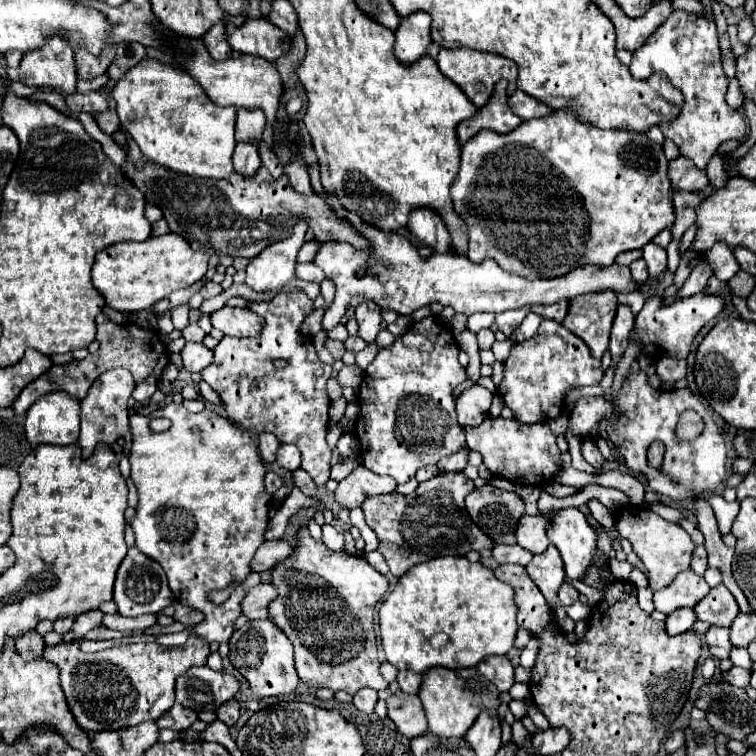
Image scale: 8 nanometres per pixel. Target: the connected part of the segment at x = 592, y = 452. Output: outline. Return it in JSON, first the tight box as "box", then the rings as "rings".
{"box":[582,428,604,468],"rings":[[[592,428],[592,430],[590,430],[592,438],[584,440],[584,444],[582,444],[582,456],[584,456],[584,460],[586,460],[588,464],[592,464],[594,468],[602,468],[602,464],[604,464],[602,454],[600,454],[598,448],[594,446],[594,436],[598,434],[598,430],[600,430],[600,428]]]}

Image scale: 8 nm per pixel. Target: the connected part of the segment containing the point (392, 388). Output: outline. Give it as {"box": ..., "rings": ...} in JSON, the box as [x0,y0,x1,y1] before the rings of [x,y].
{"box":[356,314,466,484],"rings":[[[430,314],[420,322],[414,322],[406,334],[398,336],[388,348],[378,350],[374,362],[366,368],[358,390],[360,416],[356,424],[356,436],[360,440],[360,460],[366,468],[376,474],[388,474],[398,484],[408,482],[416,476],[422,466],[438,464],[444,456],[456,454],[466,448],[464,428],[456,422],[456,400],[454,388],[466,380],[466,370],[458,362],[458,344],[450,328],[436,316]]]}

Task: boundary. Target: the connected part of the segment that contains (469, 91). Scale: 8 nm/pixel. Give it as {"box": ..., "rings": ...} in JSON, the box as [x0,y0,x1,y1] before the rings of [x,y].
{"box":[436,48,518,108],"rings":[[[440,48],[436,62],[446,78],[450,78],[454,84],[462,88],[462,92],[472,100],[476,108],[482,108],[494,90],[494,84],[498,80],[508,80],[508,94],[516,90],[516,78],[518,78],[518,66],[514,60],[508,60],[498,54],[488,54],[488,52],[476,52],[470,48]]]}

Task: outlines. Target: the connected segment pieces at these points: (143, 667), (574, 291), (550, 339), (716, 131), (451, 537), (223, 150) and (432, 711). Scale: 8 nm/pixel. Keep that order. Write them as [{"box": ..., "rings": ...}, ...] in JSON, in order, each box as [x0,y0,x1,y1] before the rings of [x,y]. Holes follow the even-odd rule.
[{"box":[44,638,210,734],"rings":[[[192,638],[192,644],[184,648],[164,648],[158,644],[122,644],[96,654],[84,654],[78,650],[78,642],[62,642],[54,648],[46,648],[44,658],[60,668],[60,682],[66,702],[76,722],[90,734],[102,730],[122,730],[136,726],[144,720],[158,720],[174,704],[174,680],[192,666],[204,666],[210,654],[210,646],[204,640]]]},{"box":[314,192,644,330],"rings":[[[326,192],[324,200],[328,206],[336,212],[338,218],[348,220],[362,238],[368,240],[370,248],[354,248],[346,242],[332,242],[322,244],[314,264],[324,270],[324,274],[334,282],[336,294],[330,304],[330,308],[324,314],[322,328],[330,330],[336,324],[340,324],[342,316],[348,308],[354,308],[358,300],[374,302],[380,310],[392,310],[400,316],[412,314],[422,306],[430,306],[432,302],[440,302],[442,306],[452,306],[456,312],[462,312],[466,316],[476,312],[504,312],[512,308],[532,306],[532,304],[554,304],[560,300],[572,300],[582,294],[592,292],[616,292],[616,294],[628,294],[644,290],[642,284],[634,282],[630,268],[612,264],[608,268],[598,266],[584,266],[576,268],[570,274],[564,274],[562,278],[546,278],[546,280],[528,280],[518,274],[510,274],[502,270],[494,260],[482,260],[478,264],[470,262],[466,256],[456,254],[434,254],[430,258],[422,258],[416,250],[416,246],[396,232],[384,232],[376,226],[370,226],[358,218],[358,214],[350,214],[340,202],[336,194]],[[366,268],[368,274],[360,276],[358,270]]]},{"box":[498,320,602,424],"rings":[[[542,320],[538,332],[530,340],[512,346],[510,356],[504,362],[498,394],[512,410],[514,420],[522,424],[548,422],[560,414],[562,396],[570,386],[598,386],[602,376],[600,360],[590,358],[588,346],[576,334],[570,334],[554,320]]]},{"box":[628,10,746,170],"rings":[[[674,10],[668,20],[654,30],[654,34],[650,34],[646,44],[632,54],[628,68],[638,80],[646,80],[656,72],[662,72],[668,76],[670,84],[684,94],[680,114],[670,122],[660,122],[658,128],[662,130],[664,138],[674,140],[680,154],[690,158],[698,168],[706,170],[708,160],[718,152],[720,144],[746,134],[744,114],[726,104],[728,78],[720,62],[718,34],[712,20]]]},{"box":[362,472,494,578],"rings":[[[444,472],[428,482],[422,482],[410,496],[390,492],[386,496],[366,498],[362,504],[366,524],[376,532],[380,546],[378,552],[386,558],[390,574],[400,578],[412,566],[440,558],[440,556],[466,556],[470,550],[492,550],[494,542],[486,536],[468,516],[464,498],[474,490],[474,482],[462,472]]]},{"box":[112,60,236,178],"rings":[[[142,60],[138,66],[132,66],[114,86],[112,96],[116,100],[116,112],[120,124],[132,134],[140,152],[150,158],[150,162],[158,162],[160,166],[170,166],[170,170],[178,170],[178,174],[190,174],[200,178],[228,178],[234,172],[232,152],[236,146],[234,126],[236,126],[236,108],[226,106],[220,108],[204,94],[202,86],[184,70],[172,68],[158,60]]]},{"box":[418,668,500,738],"rings":[[[432,668],[424,674],[422,690],[418,696],[424,704],[424,712],[428,718],[428,732],[438,738],[462,738],[480,712],[486,710],[498,714],[500,708],[500,692],[494,690],[494,684],[482,678],[482,674],[478,674],[476,668]]]}]

